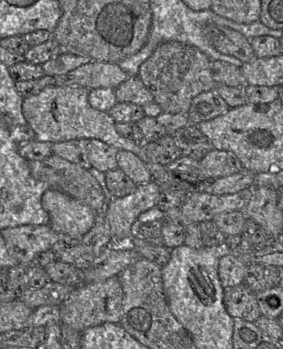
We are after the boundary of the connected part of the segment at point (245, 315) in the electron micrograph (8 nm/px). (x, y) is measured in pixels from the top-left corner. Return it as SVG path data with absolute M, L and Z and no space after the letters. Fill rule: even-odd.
M243 284L224 289L224 306L234 319L255 322L261 316L255 293Z

